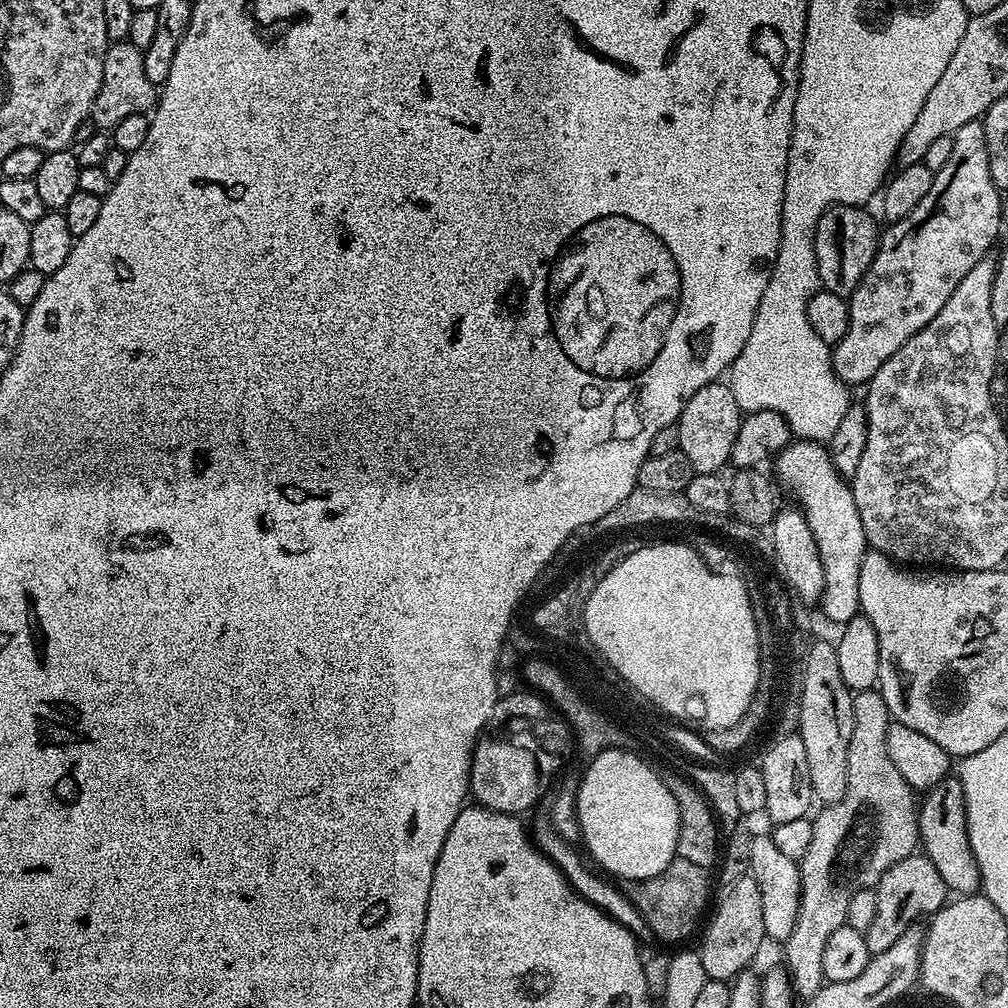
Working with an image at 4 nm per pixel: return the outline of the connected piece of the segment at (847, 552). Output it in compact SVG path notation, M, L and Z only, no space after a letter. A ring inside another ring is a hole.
M793 439L781 452L776 453L774 465L776 464L775 479L780 479L779 487L792 492L795 503L804 513L806 522L814 534L814 542L818 546L822 558L822 570L826 574L826 586L818 605L819 611L824 611L828 620L833 620L836 626L843 626L850 622L860 612L860 599L858 598L858 570L862 570L862 558L869 551L868 539L862 530L862 518L858 518L858 506L854 506L852 497L852 485L834 466L827 447L815 440Z

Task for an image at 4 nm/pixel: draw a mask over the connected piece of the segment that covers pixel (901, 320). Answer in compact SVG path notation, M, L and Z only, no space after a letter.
M983 119L966 122L951 135L952 149L946 166L942 166L932 177L930 191L926 198L906 214L906 218L889 223L883 229L880 245L876 248L874 262L866 270L862 282L848 300L848 329L846 334L832 348L832 369L843 384L849 386L867 385L874 374L906 343L918 330L922 330L946 306L954 286L970 274L979 260L989 255L988 250L1002 231L1000 223L1001 191L990 178L990 162L986 159L986 130Z

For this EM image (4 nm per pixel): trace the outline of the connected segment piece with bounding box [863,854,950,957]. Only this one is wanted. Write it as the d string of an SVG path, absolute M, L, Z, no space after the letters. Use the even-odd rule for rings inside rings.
M913 854L902 858L902 862L894 862L886 874L874 886L878 900L878 910L870 921L870 926L864 931L864 941L868 947L869 957L882 954L882 950L890 950L902 934L913 927L915 920L931 918L949 899L948 887L942 882L942 874L934 870L927 856Z

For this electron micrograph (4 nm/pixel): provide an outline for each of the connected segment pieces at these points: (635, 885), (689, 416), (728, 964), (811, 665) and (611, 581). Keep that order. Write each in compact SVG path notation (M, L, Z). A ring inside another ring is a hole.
M674 858L666 866L666 870L650 878L623 881L622 891L625 898L634 906L634 910L642 914L653 937L657 936L660 940L684 940L695 930L696 923L698 928L705 919L706 909L710 904L710 893L713 891L708 876L709 869L694 866L694 862Z
M724 382L702 386L698 394L684 401L684 409L676 424L680 443L678 451L690 458L693 473L719 473L720 467L731 461L734 438L738 438L741 419L742 413L738 402L734 402L734 394Z
M751 874L725 883L721 888L720 893L715 893L710 915L703 925L704 941L698 945L698 951L702 970L706 970L709 980L731 982L752 964L750 962L759 954L760 947L766 944L762 926L762 894Z
M817 639L814 651L811 652L808 662L807 688L804 690L804 704L798 711L800 728L798 735L802 738L802 746L806 746L806 766L810 770L810 786L813 797L821 805L827 806L838 802L842 794L846 794L846 758L850 754L850 733L854 731L854 710L852 709L852 689L842 682L842 674L838 674L838 654L835 643L827 644Z
M652 544L641 546L637 552L630 554L598 582L584 606L584 624L590 642L603 656L603 660L626 682L644 694L652 703L656 703L662 711L675 717L677 721L684 719L697 720L705 724L705 729L733 727L747 712L749 705L750 682L756 679L756 632L752 632L752 616L748 616L748 600L744 600L744 587L737 581L712 572L696 553L696 548L687 544Z

